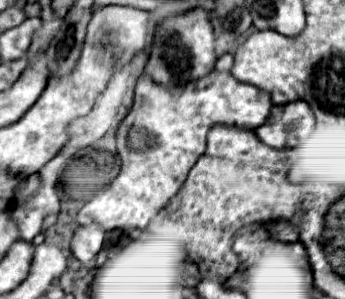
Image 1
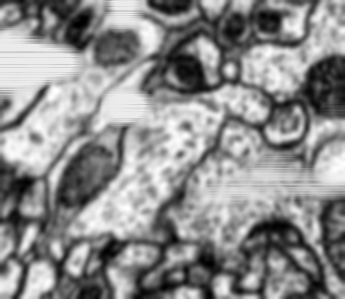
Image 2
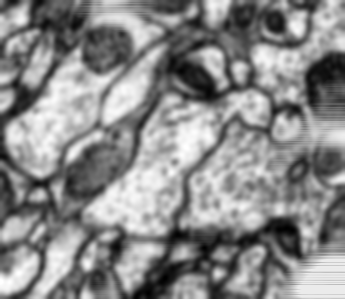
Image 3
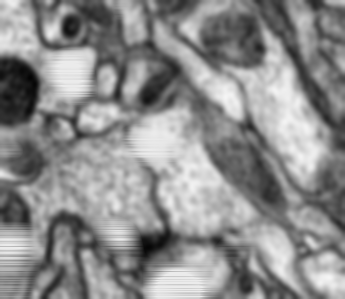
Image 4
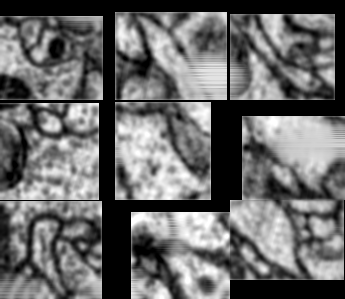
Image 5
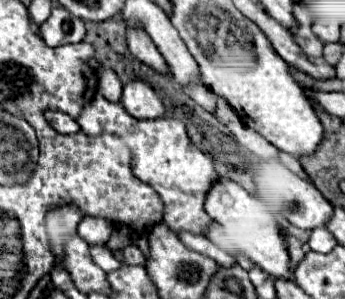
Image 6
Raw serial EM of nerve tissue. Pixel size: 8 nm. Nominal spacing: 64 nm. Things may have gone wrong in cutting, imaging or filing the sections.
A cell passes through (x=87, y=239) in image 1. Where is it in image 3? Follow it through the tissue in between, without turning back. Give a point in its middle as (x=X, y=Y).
(x=87, y=260)

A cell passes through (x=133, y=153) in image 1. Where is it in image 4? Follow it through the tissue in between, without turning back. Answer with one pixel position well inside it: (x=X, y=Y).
(x=193, y=195)

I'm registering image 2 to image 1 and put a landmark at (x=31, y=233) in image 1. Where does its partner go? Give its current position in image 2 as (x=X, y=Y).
(x=24, y=249)

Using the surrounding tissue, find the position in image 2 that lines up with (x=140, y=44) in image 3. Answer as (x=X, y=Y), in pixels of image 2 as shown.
(x=154, y=46)

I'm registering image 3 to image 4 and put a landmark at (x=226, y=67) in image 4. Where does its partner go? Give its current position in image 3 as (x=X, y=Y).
(x=118, y=73)

